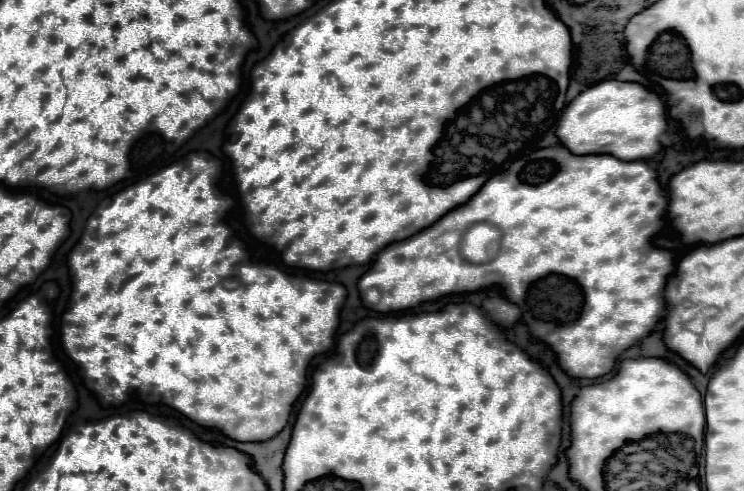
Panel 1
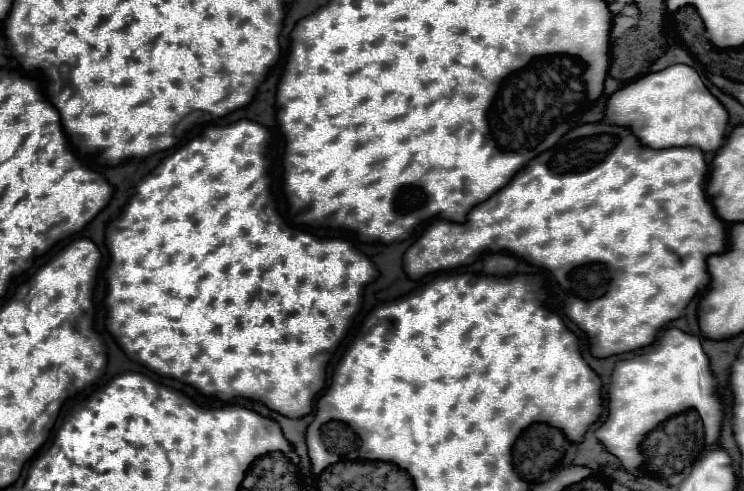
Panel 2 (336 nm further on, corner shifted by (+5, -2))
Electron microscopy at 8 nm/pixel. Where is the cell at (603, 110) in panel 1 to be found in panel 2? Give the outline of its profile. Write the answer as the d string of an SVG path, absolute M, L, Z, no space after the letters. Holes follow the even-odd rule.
M676 64L660 72L646 74L616 90L606 102L604 122L624 124L624 128L636 132L640 144L648 148L694 146L704 152L712 152L722 146L728 112L706 90L694 68Z

